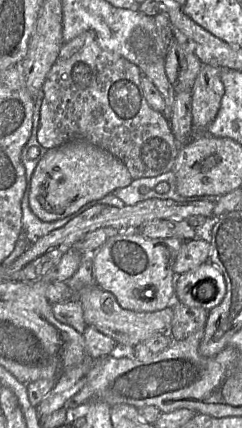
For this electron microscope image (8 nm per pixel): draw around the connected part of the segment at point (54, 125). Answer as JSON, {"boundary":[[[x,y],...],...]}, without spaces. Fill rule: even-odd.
{"boundary":[[[97,41],[87,44],[70,58],[58,58],[42,86],[43,99],[37,133],[39,143],[49,150],[70,141],[87,141],[124,163],[133,180],[173,171],[180,148],[171,131],[169,120],[147,103],[141,86],[142,75],[135,63],[103,49]]]}

